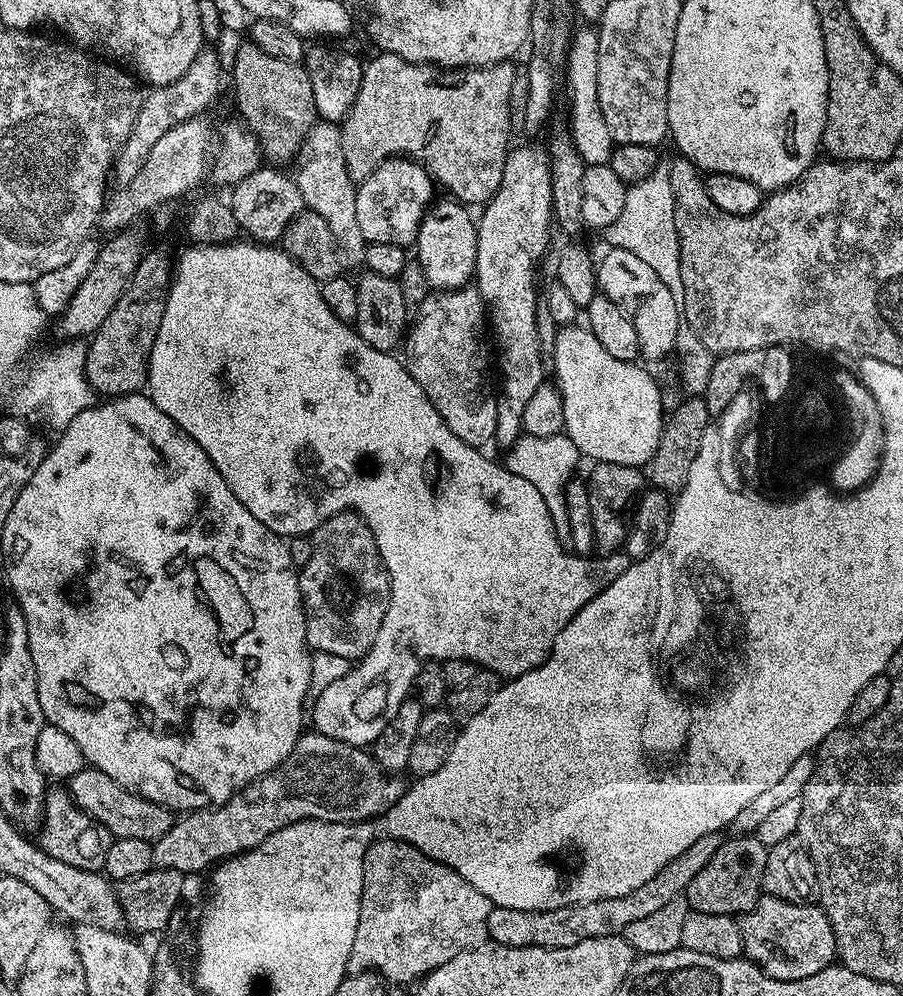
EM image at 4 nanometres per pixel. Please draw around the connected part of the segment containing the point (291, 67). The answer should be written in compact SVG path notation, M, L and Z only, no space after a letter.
M245 42L236 52L232 60L232 92L236 95L236 108L239 119L245 128L260 141L260 151L265 161L276 166L295 161L304 138L312 131L318 117L314 106L314 90L310 90L310 74L306 74L303 63L282 62L282 58L274 58L266 54L259 46Z

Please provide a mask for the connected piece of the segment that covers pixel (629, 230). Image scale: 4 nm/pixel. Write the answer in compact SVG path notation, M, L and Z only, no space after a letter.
M659 157L653 174L645 182L627 187L626 204L617 220L605 229L604 236L614 248L630 250L638 254L642 262L647 262L650 270L662 278L662 282L673 286L680 283L680 247L677 231L674 227L674 194L670 183L670 166L672 160Z

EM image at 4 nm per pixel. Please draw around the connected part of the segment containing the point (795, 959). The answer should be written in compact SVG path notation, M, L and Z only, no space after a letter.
M767 894L739 917L743 955L770 978L801 980L833 967L837 959L834 930L823 908L812 902L795 904Z

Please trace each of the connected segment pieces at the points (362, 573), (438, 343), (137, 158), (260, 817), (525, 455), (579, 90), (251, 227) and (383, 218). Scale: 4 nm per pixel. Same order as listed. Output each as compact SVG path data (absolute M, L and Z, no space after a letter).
M349 510L334 514L316 531L311 533L312 553L310 562L299 569L300 593L304 603L306 618L307 647L316 652L338 654L349 662L355 662L366 655L370 646L374 646L374 638L378 638L378 630L382 626L382 618L386 618L386 606L390 602L390 582L388 572L380 557L378 546L374 542L374 534L368 523L361 516Z
M474 286L440 290L429 295L427 302L424 303L423 311L423 315L419 317L421 320L417 324L415 321L407 329L406 343L403 345L403 348L405 347L404 356L402 355L403 363L414 378L414 382L418 382L422 390L426 390L426 398L430 398L438 414L442 414L448 429L458 434L458 438L462 438L462 442L466 442L472 448L483 449L484 444L491 445L495 441L498 426L498 402L496 401L498 388L494 383L493 365L492 368L488 365L490 336L486 331L484 300Z
M210 48L201 49L195 56L190 69L181 78L170 84L159 84L151 87L144 95L138 118L131 130L131 136L126 140L113 160L112 178L117 185L130 182L142 170L151 147L174 126L188 121L192 117L203 115L208 106L215 100L220 86L220 62L217 54Z
M315 730L305 731L292 753L277 768L247 784L240 792L234 793L226 803L199 808L196 812L181 815L170 826L170 830L166 830L166 834L162 834L162 838L158 838L152 844L152 863L157 868L169 868L191 874L200 872L203 868L211 869L227 860L229 856L248 852L266 838L270 838L270 834L299 820L329 820L335 824L375 821L400 801L405 785L399 784L396 780L399 779L385 773L371 751L356 748L341 740L326 738Z
M521 434L503 457L504 467L509 468L518 478L526 478L532 483L538 494L542 494L542 502L546 502L546 510L550 510L550 518L556 527L556 536L561 542L571 538L570 517L567 513L567 498L565 492L570 481L577 475L576 467L582 463L582 455L571 438L565 434L550 438L534 438Z
M580 26L576 33L571 33L566 49L568 60L568 100L572 103L572 145L584 159L585 165L606 164L612 157L614 141L606 118L602 118L602 106L598 106L598 38L597 29L592 26Z
M261 166L231 189L230 205L239 231L245 237L262 244L275 245L294 218L305 211L302 190L295 179L276 166Z
M391 156L384 160L362 181L356 190L358 202L358 227L362 229L365 241L394 242L394 246L407 249L415 245L424 213L433 203L434 181L423 164L403 156Z

